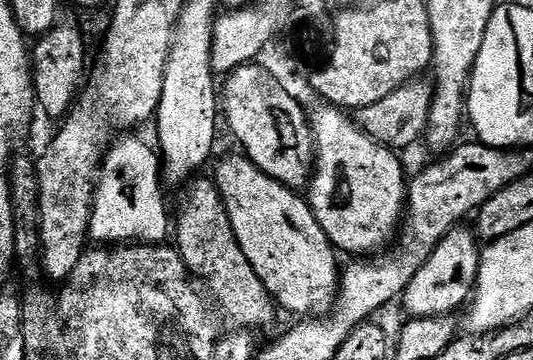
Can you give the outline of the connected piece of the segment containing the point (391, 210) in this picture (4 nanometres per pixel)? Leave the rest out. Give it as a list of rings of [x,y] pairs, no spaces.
[[[330,105],[319,106],[323,107],[315,112],[312,110],[309,115],[311,134],[315,140],[313,174],[309,180],[311,211],[336,252],[343,254],[344,251],[351,255],[347,257],[374,256],[396,238],[405,214],[409,179],[403,176],[403,163],[399,160],[402,158],[377,140],[370,139],[346,110]]]

